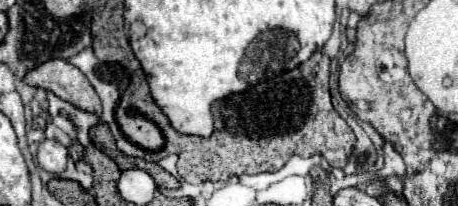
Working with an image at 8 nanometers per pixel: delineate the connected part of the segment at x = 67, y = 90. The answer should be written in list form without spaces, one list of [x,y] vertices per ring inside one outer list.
[[[47,59],[45,63],[27,71],[23,81],[27,85],[51,91],[79,109],[93,111],[97,115],[101,113],[101,103],[95,89],[87,77],[65,59]]]

